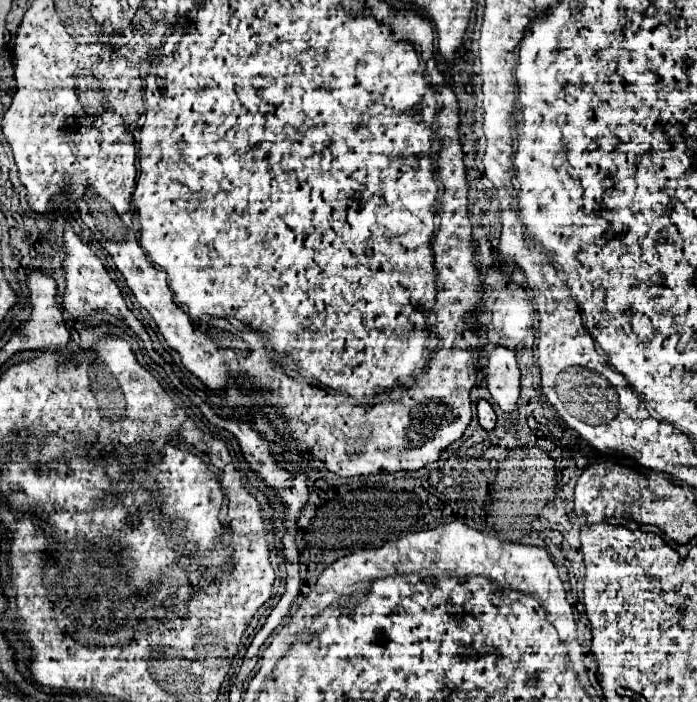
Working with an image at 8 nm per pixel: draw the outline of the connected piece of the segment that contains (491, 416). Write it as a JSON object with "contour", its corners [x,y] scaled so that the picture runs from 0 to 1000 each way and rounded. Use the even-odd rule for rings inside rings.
{"contour":[[[687,570],[684,587],[687,587],[687,604],[693,607],[693,613],[704,615],[710,610],[710,601],[713,601],[713,593],[710,593],[710,584],[704,581],[704,575],[699,570]]]}

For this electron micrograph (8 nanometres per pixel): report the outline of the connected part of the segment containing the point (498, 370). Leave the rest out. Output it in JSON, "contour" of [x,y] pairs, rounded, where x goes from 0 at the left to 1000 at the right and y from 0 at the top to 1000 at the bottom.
{"contour":[[[699,490],[693,499],[693,507],[702,513],[702,519],[699,519],[699,553],[707,564],[707,570],[716,575],[716,581],[722,587],[736,587],[742,581],[745,561],[747,561],[747,530],[745,530],[739,504],[722,493]]]}

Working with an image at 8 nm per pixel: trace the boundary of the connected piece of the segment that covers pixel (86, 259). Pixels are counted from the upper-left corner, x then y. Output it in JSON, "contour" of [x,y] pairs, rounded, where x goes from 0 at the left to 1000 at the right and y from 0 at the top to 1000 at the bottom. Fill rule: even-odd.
{"contour":[[[93,319],[93,333],[90,333],[90,356],[93,356],[93,370],[90,370],[90,379],[93,379],[93,399],[96,399],[96,416],[93,416],[93,425],[90,425],[90,436],[93,442],[108,450],[108,453],[119,453],[122,447],[128,444],[136,444],[136,442],[151,442],[156,444],[159,450],[165,453],[174,453],[174,456],[182,456],[179,462],[205,484],[208,490],[208,499],[214,499],[217,493],[217,481],[211,476],[211,470],[205,467],[205,462],[185,444],[185,439],[179,436],[179,427],[168,410],[168,405],[159,399],[159,393],[154,390],[151,379],[145,376],[145,370],[122,353],[122,348],[116,345],[116,339],[105,330],[105,325],[99,319]]]}

